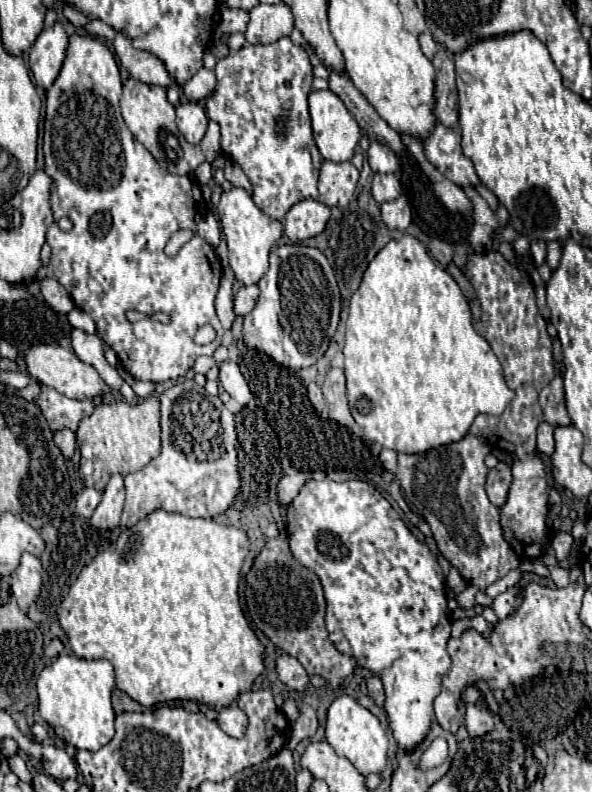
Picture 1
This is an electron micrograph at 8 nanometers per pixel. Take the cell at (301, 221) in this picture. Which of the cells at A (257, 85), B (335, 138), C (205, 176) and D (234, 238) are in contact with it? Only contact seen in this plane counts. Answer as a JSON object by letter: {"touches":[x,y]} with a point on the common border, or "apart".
{"A":{"touches":[296,203]},"B":"apart","C":"apart","D":{"touches":[283,228]}}

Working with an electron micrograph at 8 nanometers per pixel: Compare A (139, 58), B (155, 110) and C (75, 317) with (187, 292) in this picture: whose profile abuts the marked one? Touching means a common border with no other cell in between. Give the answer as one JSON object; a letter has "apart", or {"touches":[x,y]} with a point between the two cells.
{"A":{"touches":[114,54]},"B":{"touches":[144,145]},"C":{"touches":[88,316]}}

